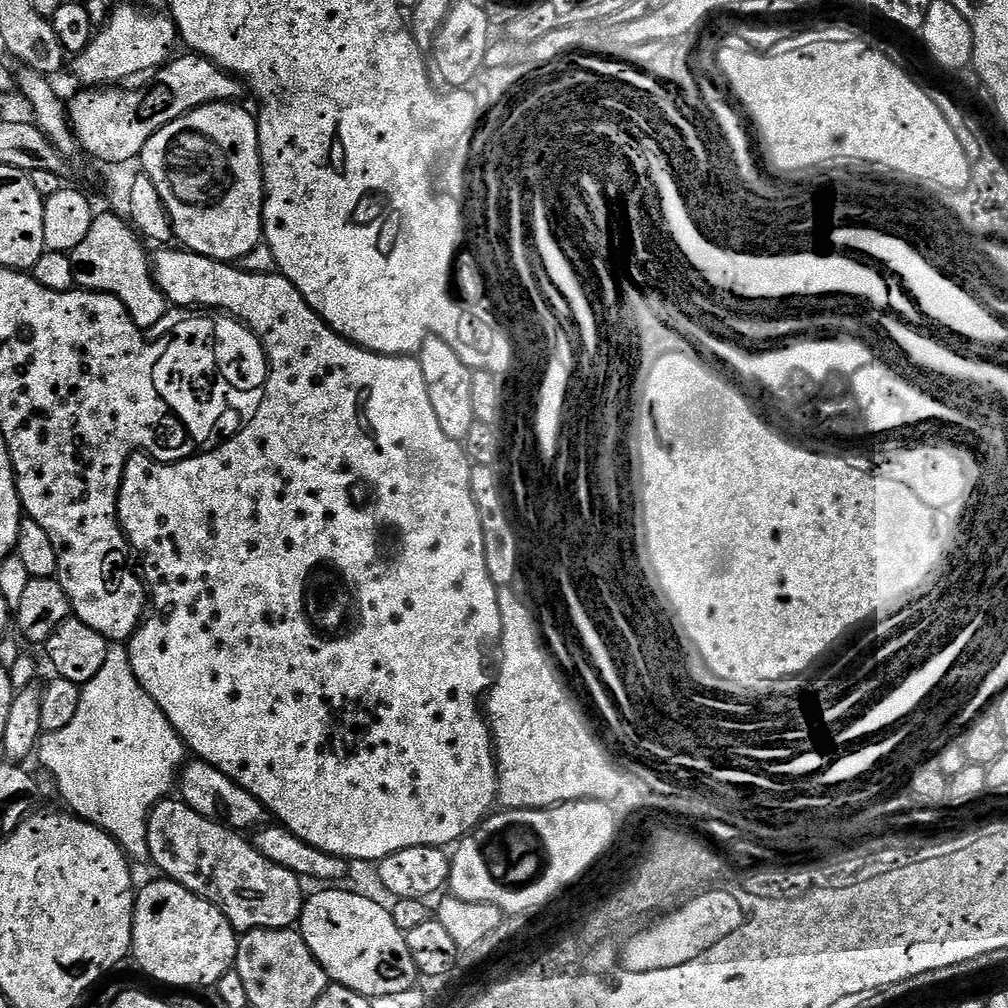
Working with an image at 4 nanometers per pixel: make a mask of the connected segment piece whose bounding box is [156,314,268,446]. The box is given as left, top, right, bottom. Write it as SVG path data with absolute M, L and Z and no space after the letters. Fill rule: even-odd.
M204 314L204 322L200 322L200 324L188 324L188 326L186 326L186 334L200 334L200 336L202 336L202 346L196 346L196 350L190 350L190 348L186 350L186 346L184 346L181 350L176 349L170 351L165 357L165 365L161 369L161 374L156 377L156 384L160 384L160 392L164 392L164 396L168 396L169 404L172 404L172 407L176 408L176 412L178 412L180 416L183 416L184 421L187 421L190 430L187 439L191 441L191 443L204 444L200 446L223 444L224 441L231 438L235 432L240 431L241 428L244 428L252 421L254 414L258 410L258 406L264 400L264 386L268 383L268 356L264 353L264 348L260 344L260 339L252 335L252 368L242 368L240 372L234 370L234 376L232 376L232 380L228 380L228 382L226 382L226 380L214 380L214 378L210 376L210 374L216 374L216 372L210 372L210 348L212 348L212 336L210 336L210 334L212 334L212 326L210 326L210 322L206 322L206 314Z

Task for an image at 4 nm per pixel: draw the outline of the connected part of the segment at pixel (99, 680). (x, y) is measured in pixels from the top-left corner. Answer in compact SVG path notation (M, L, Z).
M123 643L109 647L102 670L81 687L74 719L63 730L41 739L39 756L75 815L109 832L129 861L149 859L148 816L154 805L177 787L186 749L158 702L142 690Z

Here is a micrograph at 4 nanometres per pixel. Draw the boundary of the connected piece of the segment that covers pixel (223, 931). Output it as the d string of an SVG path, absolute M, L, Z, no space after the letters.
M156 878L160 880L152 880L144 889L136 892L136 906L132 910L132 950L131 955L136 956L136 964L149 976L152 980L157 980L160 984L169 984L170 987L176 988L172 990L192 990L188 988L208 988L211 989L222 978L222 974L233 971L236 963L236 941L238 933L230 926L230 922L222 914L222 910L218 910L218 906L214 906L210 902L206 902L198 894L194 894L190 890L186 890L186 886L182 886L178 882L167 878Z

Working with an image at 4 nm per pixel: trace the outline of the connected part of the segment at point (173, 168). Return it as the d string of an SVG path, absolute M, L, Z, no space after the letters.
M236 102L204 104L193 112L187 112L182 118L162 126L162 130L158 130L158 134L154 134L154 138L150 138L150 142L146 142L146 146L138 157L139 163L144 163L143 175L148 176L150 182L154 182L154 186L158 186L158 194L162 194L162 202L172 219L175 239L189 252L197 252L206 258L214 258L225 262L239 262L243 256L250 254L250 250L254 250L254 246L261 244L264 238L264 171L262 170L262 158L260 157L257 117L253 113L251 116L246 109L240 107L244 106Z

